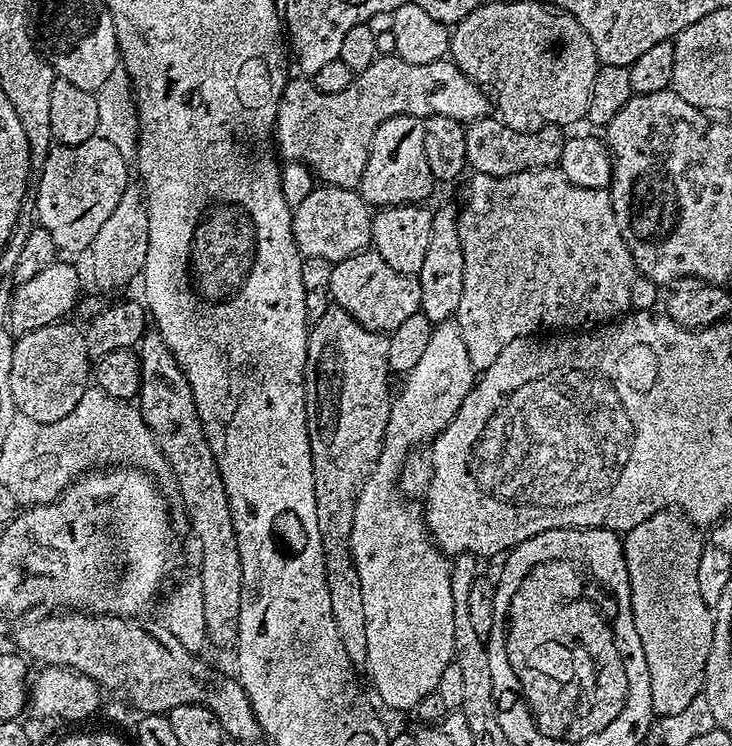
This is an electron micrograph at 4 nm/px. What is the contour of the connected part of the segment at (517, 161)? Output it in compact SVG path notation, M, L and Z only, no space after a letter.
M485 118L469 123L466 128L468 168L481 176L509 176L559 165L566 139L563 127L540 126L537 132L524 131L528 130L506 126L499 118Z

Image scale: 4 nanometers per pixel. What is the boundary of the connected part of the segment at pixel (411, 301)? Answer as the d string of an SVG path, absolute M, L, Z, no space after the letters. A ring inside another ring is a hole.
M374 250L355 252L350 258L332 265L327 291L332 292L331 303L356 320L369 332L390 334L410 314L420 311L420 282L415 276L400 276Z

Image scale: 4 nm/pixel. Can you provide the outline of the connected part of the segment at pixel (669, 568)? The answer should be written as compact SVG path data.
M653 518L634 526L623 537L623 567L628 572L628 584L632 587L632 624L644 651L642 664L650 674L652 711L657 717L681 713L691 699L702 691L704 667L712 645L713 609L702 600L698 588L698 566L700 552L684 536L675 536L664 518Z

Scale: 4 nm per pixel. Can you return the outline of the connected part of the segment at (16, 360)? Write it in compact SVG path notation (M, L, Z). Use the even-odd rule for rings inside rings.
M69 322L47 324L38 330L19 333L12 346L12 358L7 365L10 378L10 394L16 404L17 413L34 418L34 422L52 423L65 418L74 410L82 394L90 386L90 357L86 350L83 331Z

